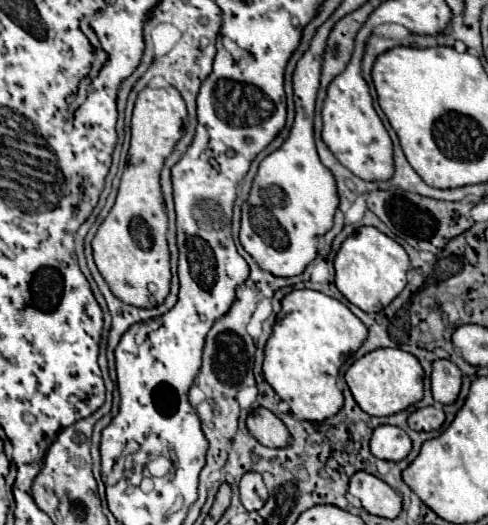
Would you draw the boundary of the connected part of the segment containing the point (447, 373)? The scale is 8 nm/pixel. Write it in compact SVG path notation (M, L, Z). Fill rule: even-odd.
M440 360L432 364L432 394L440 404L452 404L462 386L462 374L454 362Z

